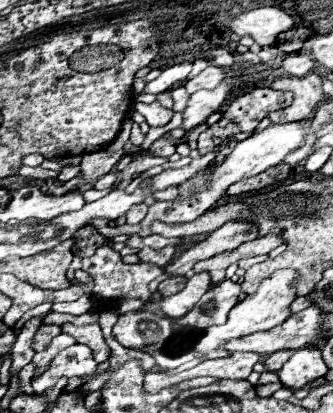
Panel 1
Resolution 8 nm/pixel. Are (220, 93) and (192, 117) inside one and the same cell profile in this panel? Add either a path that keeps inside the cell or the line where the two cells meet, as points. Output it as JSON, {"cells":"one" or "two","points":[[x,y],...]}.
{"cells":"one","points":[[204,101]]}

